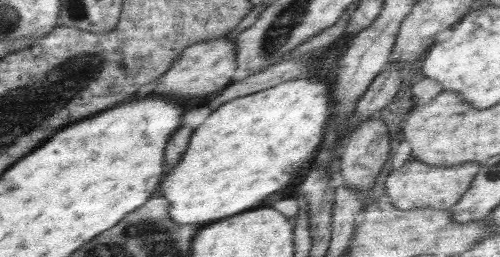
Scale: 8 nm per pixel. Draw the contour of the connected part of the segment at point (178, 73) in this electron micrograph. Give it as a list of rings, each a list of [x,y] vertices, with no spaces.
[[[228,36],[215,40],[206,41],[204,43],[194,44],[189,48],[184,49],[170,65],[170,68],[162,73],[156,80],[145,84],[138,92],[134,93],[132,100],[136,98],[144,98],[146,96],[164,96],[173,98],[202,98],[208,94],[218,94],[228,84],[232,82],[232,75],[236,72],[236,37],[228,39]]]

